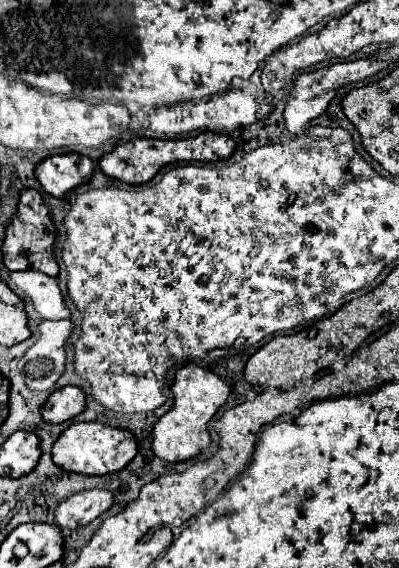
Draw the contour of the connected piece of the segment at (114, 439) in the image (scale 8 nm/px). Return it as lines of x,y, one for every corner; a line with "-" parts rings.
78,422
68,426
56,444
52,446
52,460
70,472
88,474
88,476
100,476
122,470
138,452
136,436
130,430
106,426
100,422

